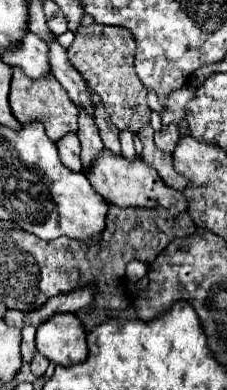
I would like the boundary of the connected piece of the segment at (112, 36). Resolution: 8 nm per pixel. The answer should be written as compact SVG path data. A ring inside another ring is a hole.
M99 23L81 27L67 55L69 55L69 63L81 73L81 77L91 87L91 91L99 95L101 105L105 107L111 123L119 131L129 129L133 133L139 133L139 129L149 125L151 109L147 105L147 89L139 81L133 67L135 39L131 37L129 29L109 27L109 25L99 25Z

